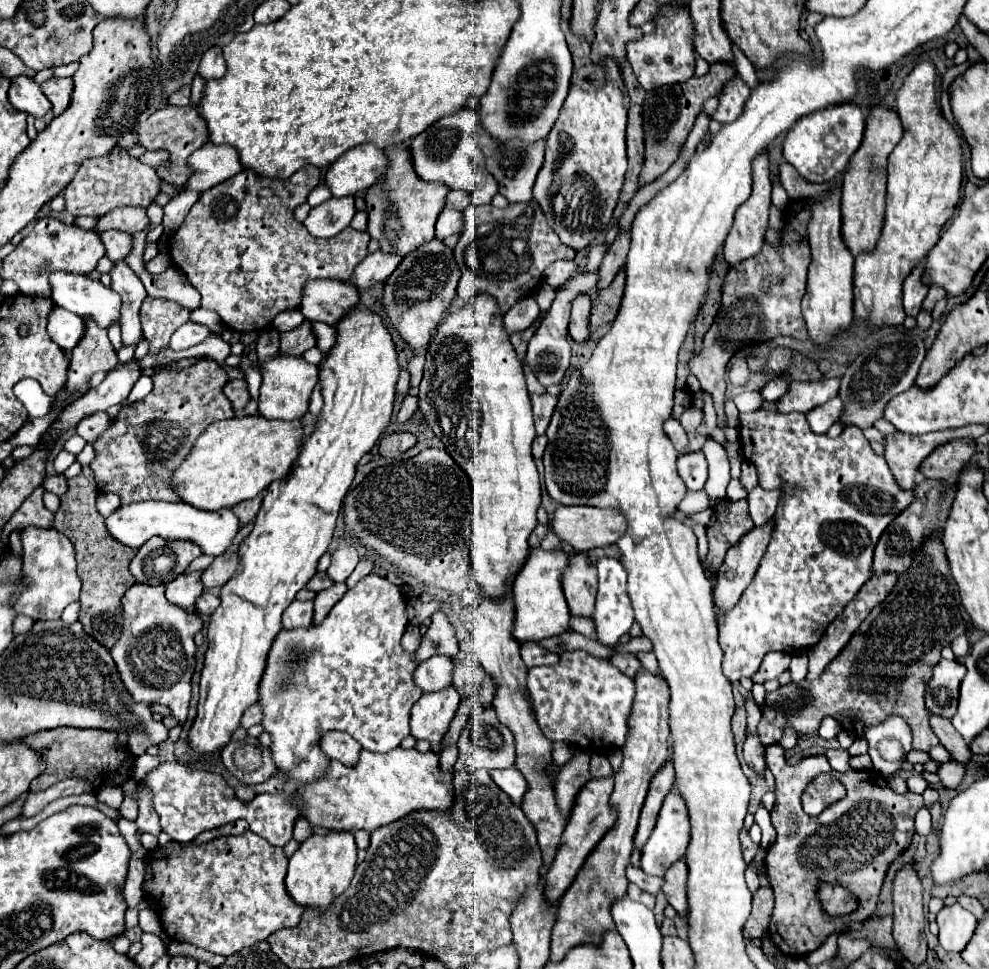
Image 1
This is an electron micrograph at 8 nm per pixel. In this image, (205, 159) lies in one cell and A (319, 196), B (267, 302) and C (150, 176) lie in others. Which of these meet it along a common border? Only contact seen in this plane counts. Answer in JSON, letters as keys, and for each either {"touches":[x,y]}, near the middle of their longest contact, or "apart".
{"A":"apart","B":{"touches":[223,181]},"C":"apart"}

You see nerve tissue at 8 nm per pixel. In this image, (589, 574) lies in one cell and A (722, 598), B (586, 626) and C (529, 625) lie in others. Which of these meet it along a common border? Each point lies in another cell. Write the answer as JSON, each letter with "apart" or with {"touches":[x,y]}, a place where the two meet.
{"A":"apart","B":{"touches":[582,616]},"C":{"touches":[562,587]}}

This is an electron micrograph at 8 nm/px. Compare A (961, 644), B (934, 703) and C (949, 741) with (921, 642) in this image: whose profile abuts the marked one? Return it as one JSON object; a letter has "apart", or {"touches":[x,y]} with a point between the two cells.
{"A":{"touches":[956,637]},"B":{"touches":[925,686]},"C":{"touches":[932,729]}}

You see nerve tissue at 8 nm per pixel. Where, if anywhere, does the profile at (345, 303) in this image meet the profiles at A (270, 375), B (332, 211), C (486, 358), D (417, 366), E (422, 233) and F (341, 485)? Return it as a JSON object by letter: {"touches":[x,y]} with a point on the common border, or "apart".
{"A":"apart","B":"apart","C":"apart","D":"apart","E":"apart","F":{"touches":[346,315]}}

